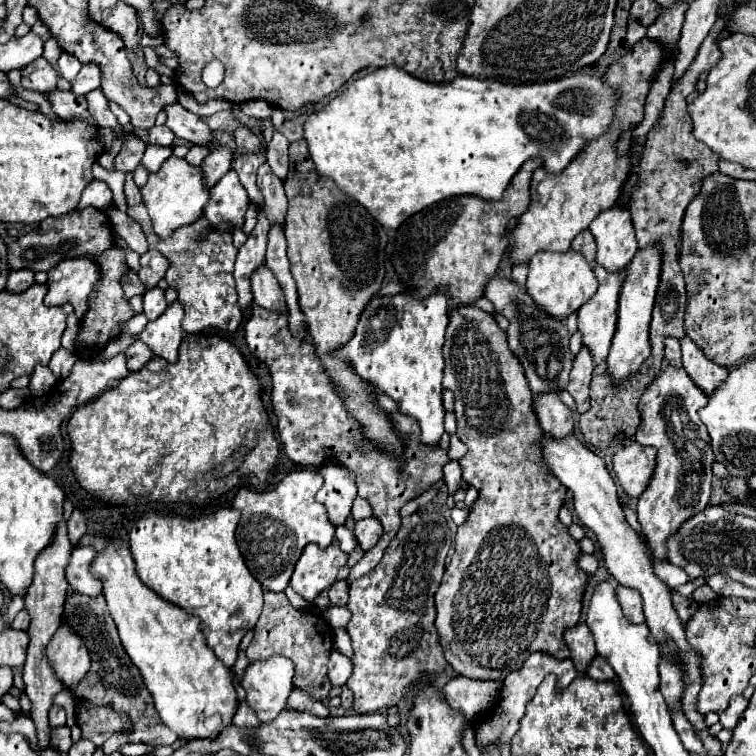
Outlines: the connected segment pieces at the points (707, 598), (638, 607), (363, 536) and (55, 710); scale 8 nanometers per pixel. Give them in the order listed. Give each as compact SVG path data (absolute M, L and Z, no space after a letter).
M704 585L704 587L698 587L694 593L692 593L692 599L696 601L696 603L710 603L710 601L714 601L718 595L708 587L708 585Z
M618 585L618 587L616 587L616 597L618 597L618 603L620 603L620 607L622 607L624 617L626 617L630 623L642 623L642 621L644 621L642 597L640 597L640 593L638 593L636 589Z
M368 517L368 519L360 519L356 521L356 527L354 527L354 535L360 543L360 547L364 551L372 549L378 539L382 537L382 523L376 519L376 517Z
M52 707L50 713L48 713L48 721L50 721L50 727L56 729L56 727L62 727L66 725L66 711L62 707Z

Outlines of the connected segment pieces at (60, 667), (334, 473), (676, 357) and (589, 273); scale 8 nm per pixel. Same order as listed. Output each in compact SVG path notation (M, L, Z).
M60 625L48 643L48 659L66 687L74 687L90 669L90 653L72 629Z
M326 461L320 469L320 475L324 477L324 487L318 491L316 499L326 505L330 523L334 527L340 527L348 521L352 503L358 495L354 473L334 461Z
M674 337L666 339L666 361L672 367L682 367L682 353L680 353L680 343Z
M540 251L530 259L528 267L530 267L528 283L526 283L528 295L538 305L538 309L542 309L542 313L546 313L546 315L550 315L550 317L554 317L558 321L566 321L598 289L598 281L596 281L596 275L594 275L592 267L576 251L568 251L568 253Z

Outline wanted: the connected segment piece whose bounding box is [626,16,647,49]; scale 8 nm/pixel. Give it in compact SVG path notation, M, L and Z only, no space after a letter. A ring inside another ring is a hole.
M631 16L629 18L630 22L626 30L626 45L628 45L628 49L632 49L640 39L646 37L647 28L640 25Z

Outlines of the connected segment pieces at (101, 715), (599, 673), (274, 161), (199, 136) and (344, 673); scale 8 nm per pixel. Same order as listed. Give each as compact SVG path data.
M76 699L74 717L82 729L82 739L90 739L94 745L104 745L104 741L114 733L130 733L130 717L118 713L108 705L90 705L90 701Z
M596 657L588 669L588 675L596 681L612 681L616 677L614 669L610 669L608 661L604 661L604 657Z
M274 131L272 141L268 145L268 151L266 151L266 157L268 157L272 171L282 181L286 181L286 177L288 177L288 145L290 143L286 141L286 137L280 131Z
M174 103L174 105L168 105L166 107L166 125L174 131L176 137L192 143L192 145L200 145L200 147L208 147L208 149L214 149L212 147L212 129L194 113L186 111L180 103Z
M332 651L330 663L328 663L328 677L334 687L342 687L352 673L352 663L348 657L344 657L338 651Z

